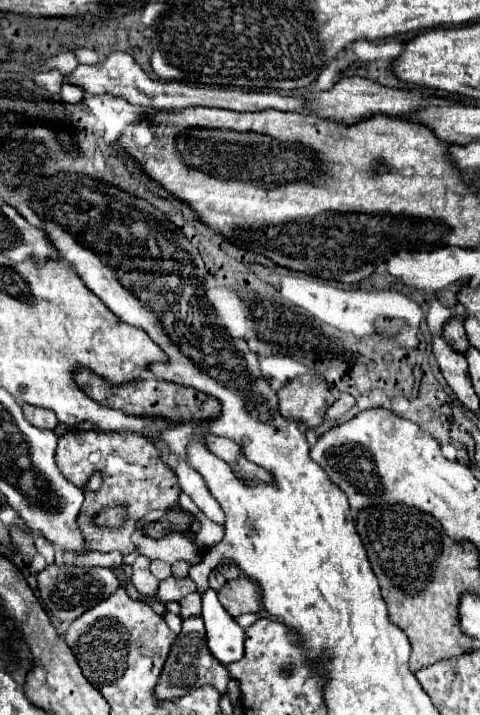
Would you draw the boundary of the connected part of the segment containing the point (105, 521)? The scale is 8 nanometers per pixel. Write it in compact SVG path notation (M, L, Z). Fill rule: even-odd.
M124 504L102 508L98 512L98 516L96 516L96 524L100 524L102 528L122 528L124 522L126 522L126 508L124 508Z

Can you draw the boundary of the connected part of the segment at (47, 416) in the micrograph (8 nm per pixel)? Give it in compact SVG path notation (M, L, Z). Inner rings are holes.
M24 406L24 418L34 424L34 426L42 426L42 428L48 428L48 430L54 430L56 424L58 424L58 418L54 416L54 412L46 410L46 408L38 408L38 406Z

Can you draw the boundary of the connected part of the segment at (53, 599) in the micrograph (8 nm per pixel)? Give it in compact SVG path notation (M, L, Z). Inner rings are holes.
M52 564L52 566L46 566L38 574L38 590L40 590L40 598L44 600L46 608L58 620L70 620L70 622L82 616L82 612L86 612L94 604L106 600L110 594L116 592L118 586L120 586L118 578L108 568L78 568L70 564L66 566Z

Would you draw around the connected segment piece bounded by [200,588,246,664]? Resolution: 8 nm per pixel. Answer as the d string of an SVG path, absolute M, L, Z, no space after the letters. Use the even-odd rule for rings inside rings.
M208 588L200 592L202 596L202 618L206 624L206 642L210 652L222 662L230 664L244 656L244 630L218 602L216 590Z

